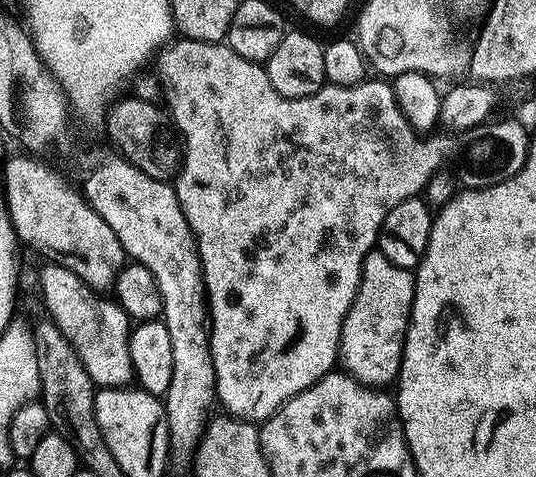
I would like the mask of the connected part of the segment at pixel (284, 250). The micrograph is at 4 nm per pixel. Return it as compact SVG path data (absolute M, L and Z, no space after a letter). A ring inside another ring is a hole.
M179 37L168 42L158 52L157 63L158 59L157 75L164 85L166 100L171 105L171 122L181 132L183 166L179 168L173 186L185 213L185 221L189 221L189 229L195 234L203 284L207 287L215 393L228 416L259 425L282 403L309 389L321 377L331 374L339 358L339 338L345 313L349 313L349 305L353 305L357 297L363 258L378 244L379 230L383 228L389 209L393 209L393 205L401 205L401 201L416 198L426 188L435 170L444 166L443 147L437 140L429 139L433 137L421 137L420 132L411 127L398 107L392 84L379 77L352 87L324 85L309 97L290 99L273 89L264 64L249 61L241 57L241 53L233 53L226 42L210 43Z

